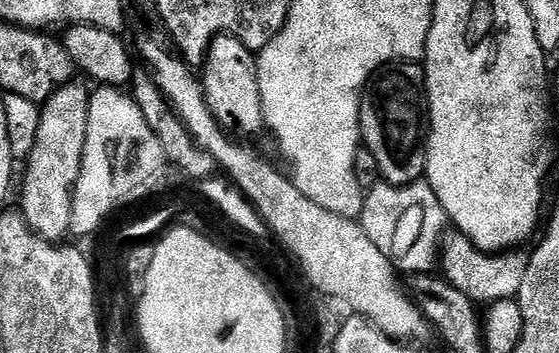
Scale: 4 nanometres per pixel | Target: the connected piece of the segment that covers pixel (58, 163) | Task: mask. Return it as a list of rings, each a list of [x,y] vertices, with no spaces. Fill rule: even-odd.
[[[68,86],[42,104],[35,144],[25,160],[27,176],[23,179],[21,214],[28,227],[47,242],[58,244],[71,230],[71,205],[75,187],[83,172],[83,150],[89,125],[89,91]]]

